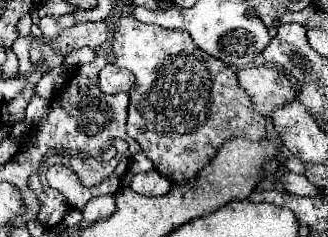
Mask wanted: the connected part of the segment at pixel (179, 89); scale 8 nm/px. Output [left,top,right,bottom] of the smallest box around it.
[113,16,265,182]

